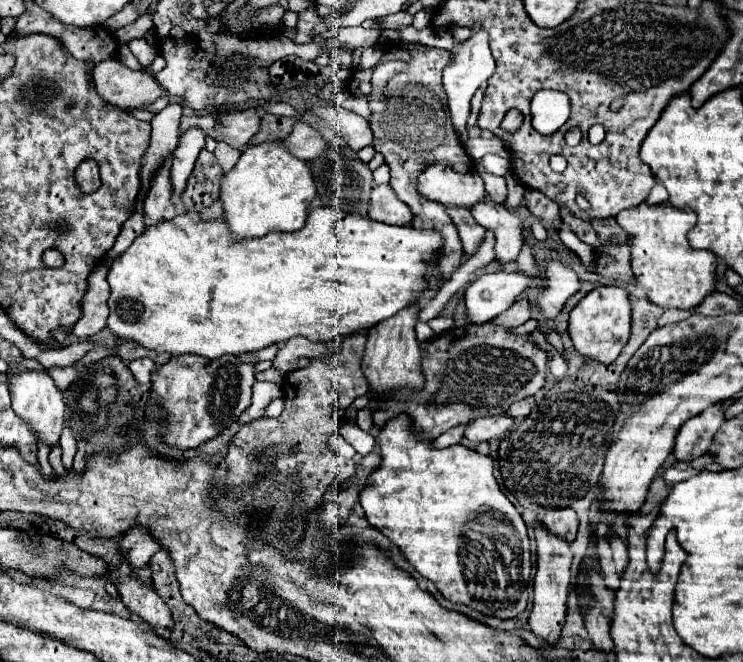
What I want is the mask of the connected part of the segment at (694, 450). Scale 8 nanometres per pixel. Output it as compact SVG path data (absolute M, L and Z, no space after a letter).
M722 403L710 405L702 415L688 419L678 433L674 455L678 461L690 461L698 455L708 453L710 443L714 443L714 435L726 421L726 409Z

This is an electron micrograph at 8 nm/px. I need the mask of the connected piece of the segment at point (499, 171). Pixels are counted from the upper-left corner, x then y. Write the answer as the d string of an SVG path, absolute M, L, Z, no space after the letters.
M488 154L474 163L484 163L486 171L494 173L494 175L504 175L510 168L510 161L496 154Z

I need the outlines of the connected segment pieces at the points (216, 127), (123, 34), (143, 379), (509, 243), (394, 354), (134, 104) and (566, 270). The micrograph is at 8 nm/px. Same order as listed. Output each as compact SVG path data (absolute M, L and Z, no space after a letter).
M254 109L234 111L234 113L210 113L204 117L182 117L180 131L188 131L190 127L200 127L208 137L216 141L224 141L234 149L244 147L252 135L260 129L260 117Z
M144 13L132 25L126 25L124 29L116 29L114 35L118 37L120 43L130 43L132 39L144 39L150 31L152 31L152 17Z
M134 359L134 361L128 363L128 367L130 367L130 371L132 371L132 375L134 375L134 379L138 383L150 385L150 375L156 369L156 365L154 365L152 359Z
M490 199L474 205L472 215L482 227L494 231L496 261L500 261L500 263L516 261L526 243L522 219L516 213L510 213L508 209L504 209L504 205L492 203Z
M410 303L410 307L402 309L398 315L370 327L368 331L368 343L362 357L362 371L368 377L370 391L378 393L376 397L382 397L388 391L400 389L400 387L424 387L424 377L420 373L420 347L416 341L414 327L418 323L420 307L418 303Z
M108 59L92 69L92 81L104 101L128 111L152 103L162 95L158 81L146 71L132 71L118 59Z
M550 261L546 265L544 277L548 279L548 285L546 285L544 293L540 293L532 299L532 303L536 301L536 305L542 309L544 317L554 319L560 313L560 309L564 307L564 303L568 301L568 297L572 297L580 289L580 283L578 283L578 275L570 267L564 267L558 261Z

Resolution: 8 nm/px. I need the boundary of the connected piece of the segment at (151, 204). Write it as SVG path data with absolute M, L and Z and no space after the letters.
M170 159L164 161L164 165L156 171L152 177L150 191L144 199L144 215L146 215L146 225L160 223L164 219L172 219L178 215L178 207L172 201L172 183L170 183Z

